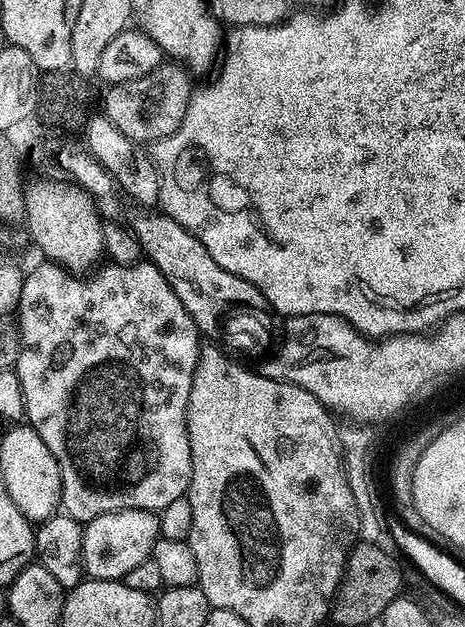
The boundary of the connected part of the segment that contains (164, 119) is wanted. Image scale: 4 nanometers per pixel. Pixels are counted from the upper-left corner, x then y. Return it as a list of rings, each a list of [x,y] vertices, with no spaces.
[[[164,62],[152,74],[144,78],[132,78],[132,82],[109,85],[106,91],[104,114],[127,138],[132,138],[143,146],[153,145],[154,141],[170,136],[184,122],[188,102],[192,95],[191,73],[177,62]]]

